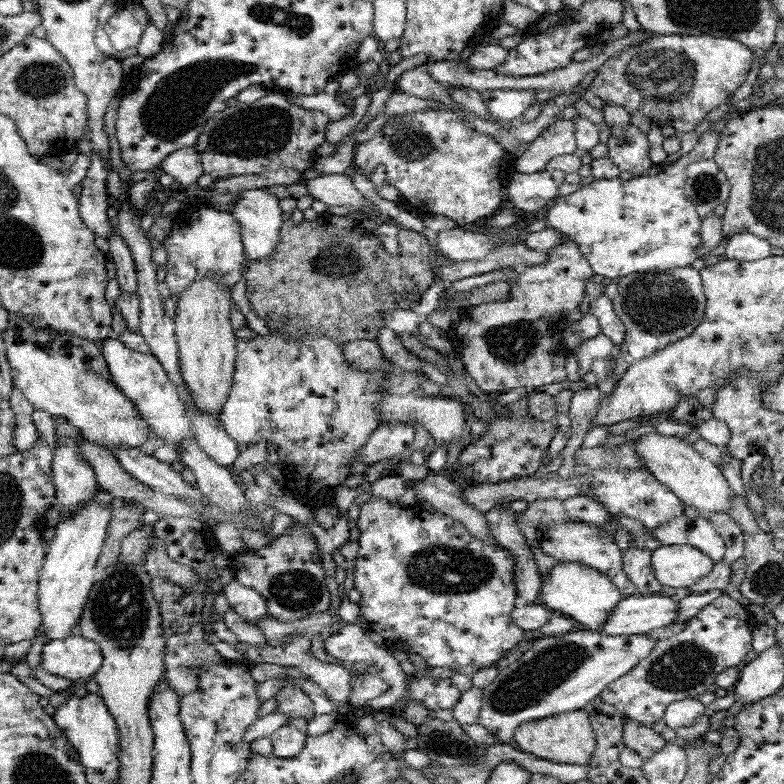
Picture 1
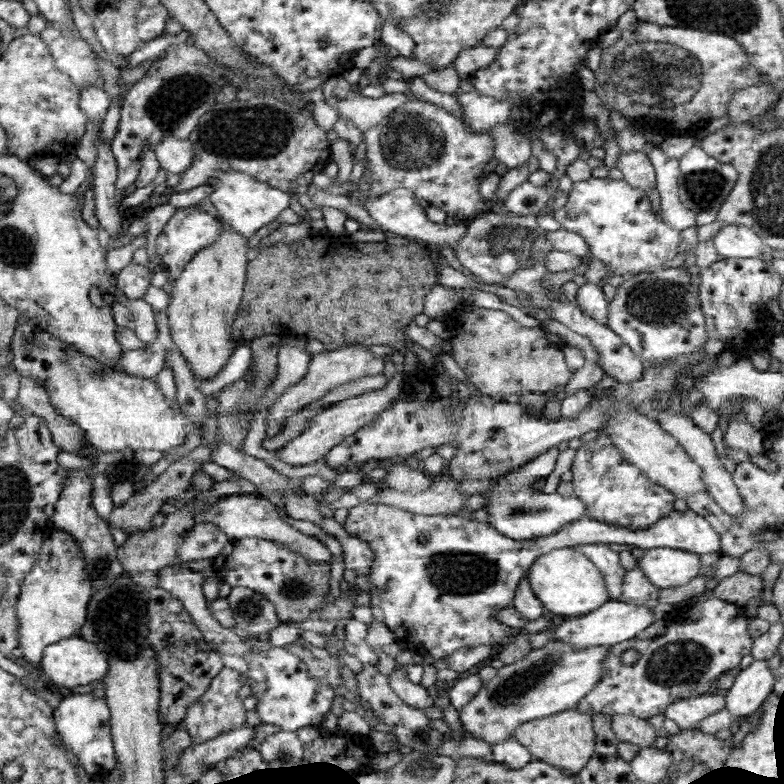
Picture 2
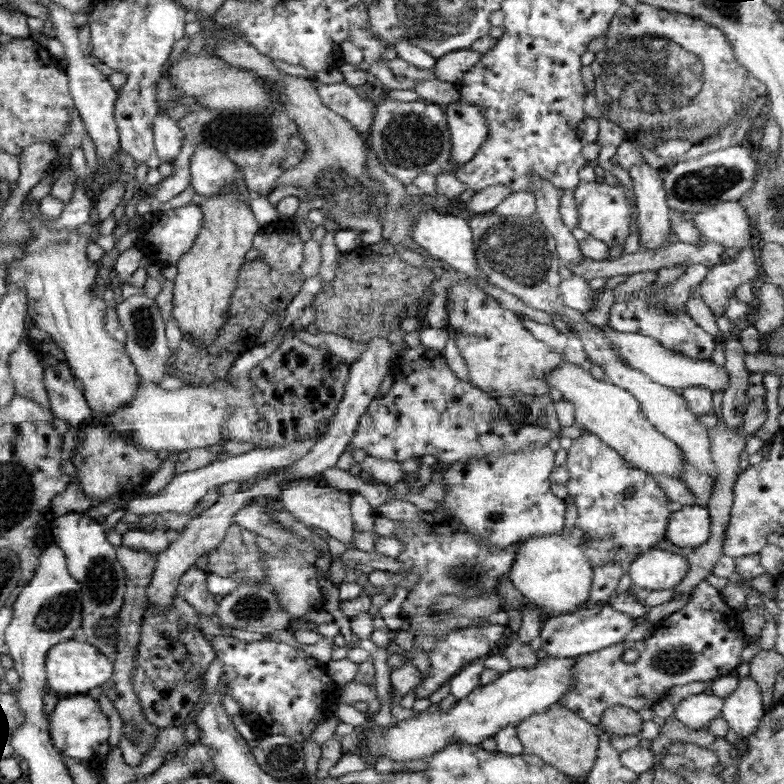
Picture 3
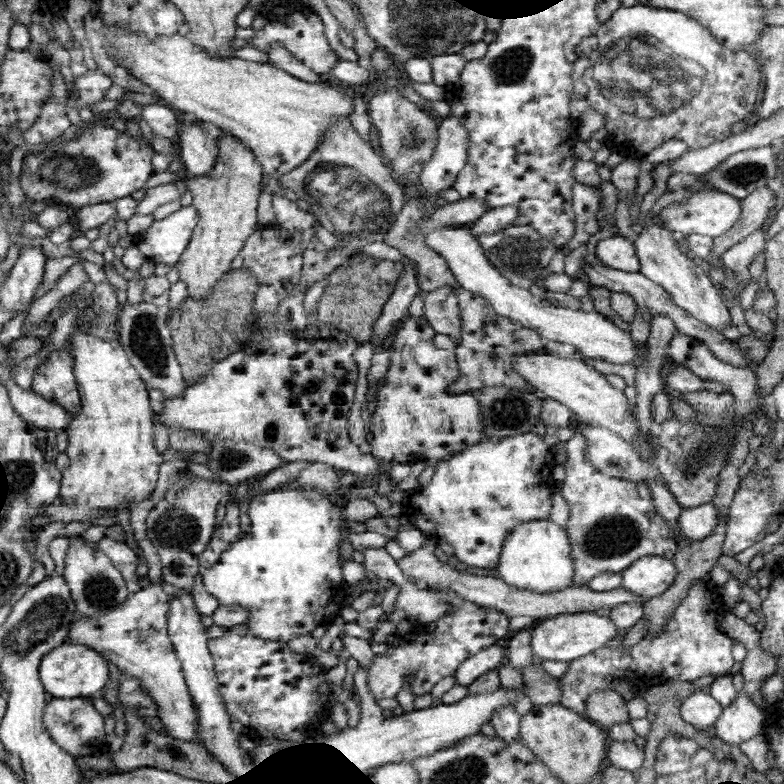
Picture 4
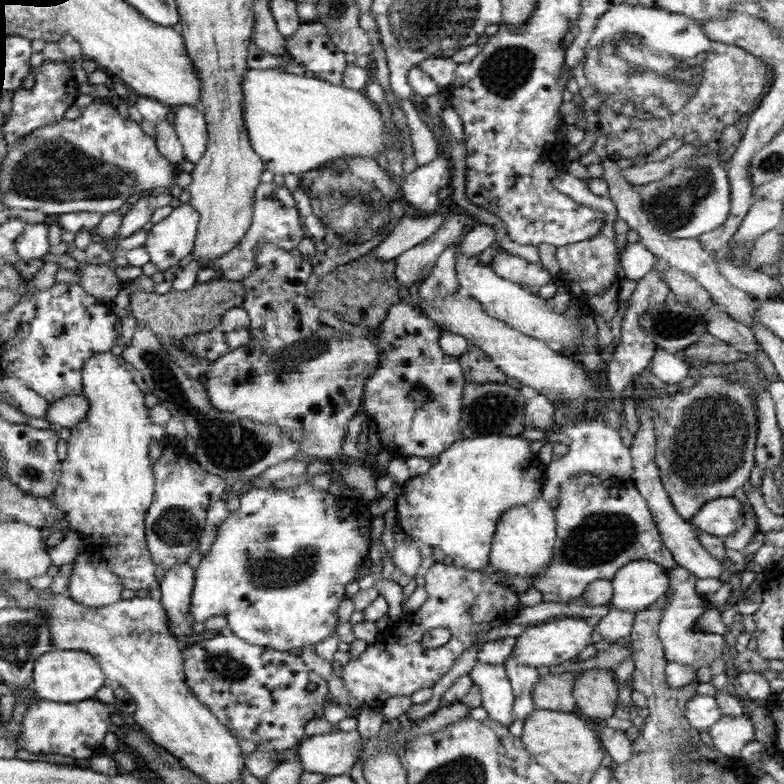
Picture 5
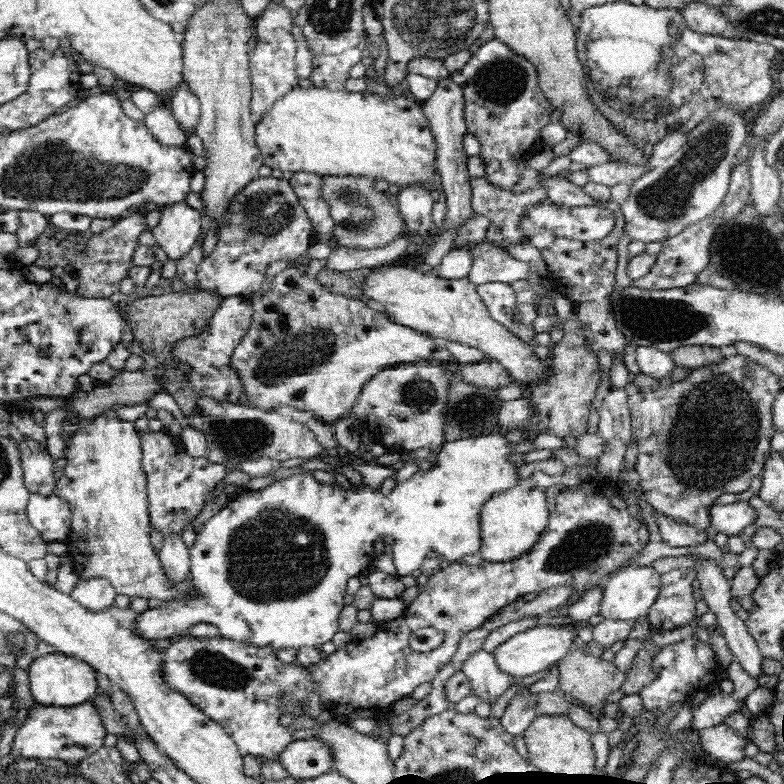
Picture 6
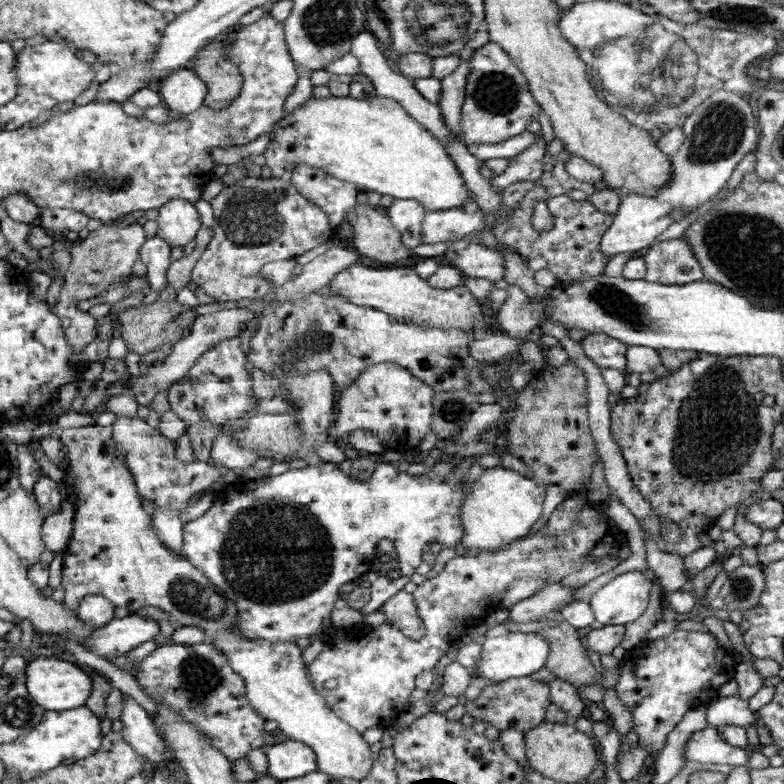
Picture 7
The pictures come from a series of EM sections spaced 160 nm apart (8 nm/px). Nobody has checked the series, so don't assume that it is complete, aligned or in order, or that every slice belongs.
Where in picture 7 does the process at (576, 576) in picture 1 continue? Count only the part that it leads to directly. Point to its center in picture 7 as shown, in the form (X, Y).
(503, 507)

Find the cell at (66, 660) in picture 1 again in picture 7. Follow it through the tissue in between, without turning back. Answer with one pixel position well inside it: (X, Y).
(54, 684)

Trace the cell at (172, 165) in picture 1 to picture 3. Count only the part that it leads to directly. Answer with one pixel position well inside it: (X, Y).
(169, 139)

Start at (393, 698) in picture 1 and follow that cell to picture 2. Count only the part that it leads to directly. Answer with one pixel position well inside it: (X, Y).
(356, 643)

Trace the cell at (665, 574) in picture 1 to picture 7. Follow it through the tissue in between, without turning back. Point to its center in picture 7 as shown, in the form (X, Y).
(623, 601)

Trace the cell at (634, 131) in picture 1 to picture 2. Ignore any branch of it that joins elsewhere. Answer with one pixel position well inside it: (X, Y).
(638, 172)

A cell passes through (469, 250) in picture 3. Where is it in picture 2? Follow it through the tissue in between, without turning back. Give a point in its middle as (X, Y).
(400, 212)

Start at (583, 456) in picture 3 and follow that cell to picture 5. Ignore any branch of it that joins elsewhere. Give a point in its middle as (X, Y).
(602, 525)

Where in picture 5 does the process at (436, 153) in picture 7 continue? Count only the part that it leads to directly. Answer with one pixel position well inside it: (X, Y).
(298, 124)

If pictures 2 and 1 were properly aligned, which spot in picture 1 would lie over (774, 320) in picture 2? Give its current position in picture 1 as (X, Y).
(774, 320)

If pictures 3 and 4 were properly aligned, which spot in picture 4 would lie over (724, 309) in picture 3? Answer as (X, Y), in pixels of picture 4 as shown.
(724, 309)

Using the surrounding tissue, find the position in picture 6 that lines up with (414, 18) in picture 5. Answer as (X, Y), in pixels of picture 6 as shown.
(414, 18)

